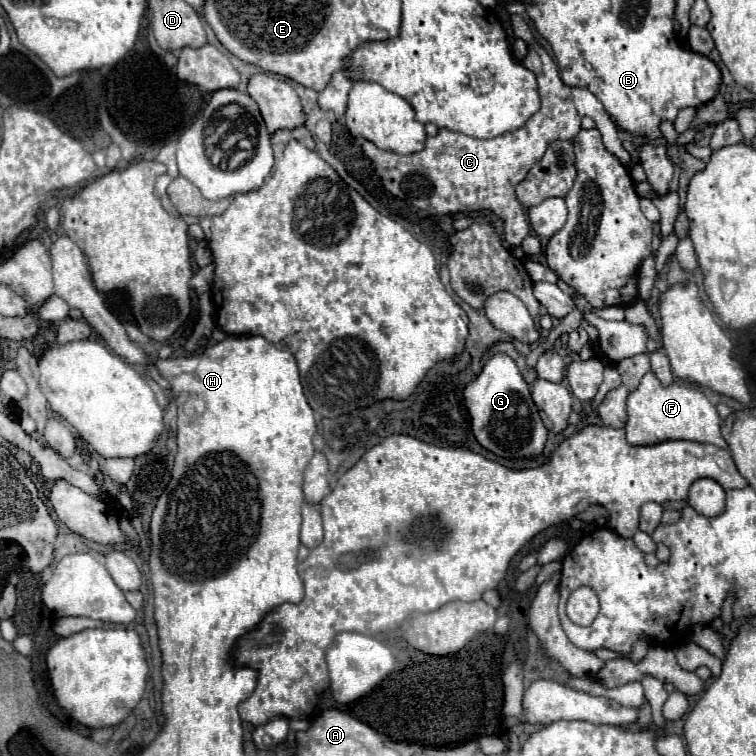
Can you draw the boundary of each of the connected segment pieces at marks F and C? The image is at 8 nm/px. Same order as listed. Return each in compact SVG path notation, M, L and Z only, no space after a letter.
M648 372L640 386L628 396L628 422L626 440L632 446L654 446L664 440L692 440L702 444L714 444L726 448L726 440L720 432L720 416L716 408L708 402L700 388L684 382L674 382L662 386L660 380Z
M512 16L512 28L514 36L520 36L530 42L530 52L526 58L522 58L522 62L538 76L542 98L540 110L522 128L500 134L490 140L476 140L466 134L440 130L438 136L430 136L426 140L426 148L422 152L408 156L400 156L392 150L382 150L372 142L364 142L362 150L372 160L376 174L382 178L382 184L390 194L402 198L414 208L426 210L432 216L492 210L506 224L506 242L510 246L520 246L522 240L530 234L530 226L524 216L524 206L518 202L518 198L514 198L514 186L522 182L522 178L526 178L530 166L538 162L538 158L542 158L546 146L554 138L572 140L580 132L582 118L594 116L604 146L622 164L630 164L630 154L622 148L622 142L618 140L618 128L614 126L612 118L606 114L598 98L594 98L594 94L590 94L586 88L570 88L562 82L556 62L542 46L532 42L532 32L520 16Z

